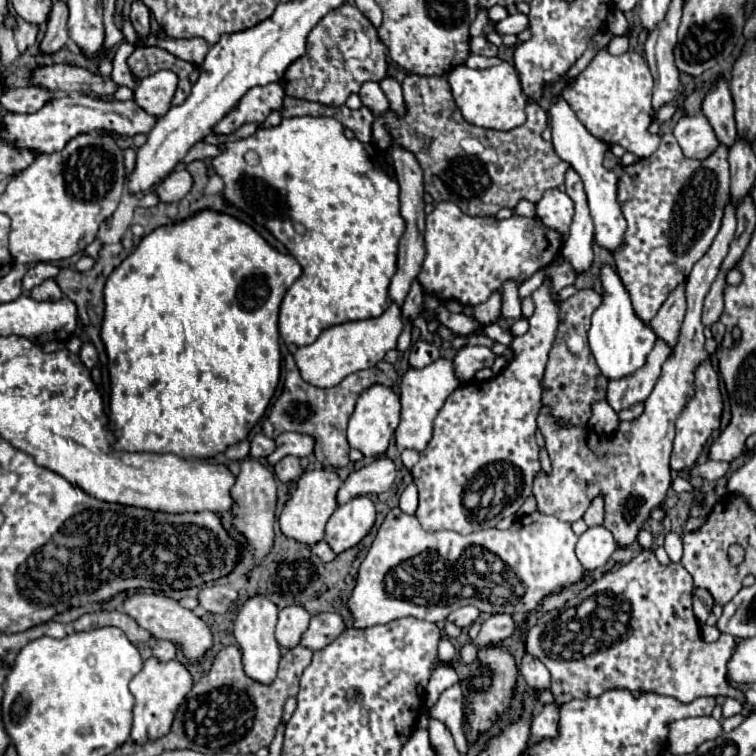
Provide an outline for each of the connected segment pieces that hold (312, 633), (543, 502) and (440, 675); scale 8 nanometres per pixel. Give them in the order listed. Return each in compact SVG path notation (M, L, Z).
M321 613L319 621L317 621L317 615L313 615L311 621L309 621L307 631L301 635L301 645L307 647L307 649L311 649L311 651L323 649L333 639L337 639L343 629L345 629L343 627L343 619L339 615Z
M729 203L723 213L721 229L711 243L709 251L693 265L691 275L685 281L687 313L679 335L679 345L671 359L663 363L661 377L645 403L645 411L635 421L623 421L613 437L601 437L587 427L557 427L547 407L541 407L537 417L539 431L545 437L547 453L551 459L551 475L539 473L533 483L533 495L537 497L539 511L553 515L561 521L577 521L579 513L585 513L593 497L605 497L605 527L613 533L619 547L633 543L639 529L649 519L651 511L665 501L667 489L671 487L669 455L675 437L675 419L681 415L685 405L695 393L695 369L709 359L703 337L703 299L715 281L721 263L729 251L729 243L735 235L735 205Z
M439 667L439 669L435 669L433 675L431 675L431 679L429 679L429 685L425 689L425 693L427 693L427 705L431 707L439 699L439 695L447 687L451 687L453 683L457 683L457 681L459 681L459 677L457 677L455 669L451 669L451 667Z

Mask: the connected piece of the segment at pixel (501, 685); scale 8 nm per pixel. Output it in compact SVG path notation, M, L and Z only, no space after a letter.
M505 647L481 649L479 661L493 671L493 683L485 691L473 693L469 697L471 715L465 729L469 741L475 741L477 733L489 729L493 725L495 715L509 707L511 693L515 687L515 677L517 677L515 659Z

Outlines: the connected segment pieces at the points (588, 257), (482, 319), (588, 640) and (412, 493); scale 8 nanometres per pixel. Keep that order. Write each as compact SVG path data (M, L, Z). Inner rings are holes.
M571 167L565 173L565 187L567 195L575 203L575 217L571 223L569 239L563 245L563 257L575 267L577 273L583 273L593 263L593 219L589 215L583 181Z
M493 291L491 297L483 305L473 305L469 315L473 315L483 325L495 323L499 319L499 315L501 315L501 293Z
M643 549L635 559L623 565L623 569L607 573L601 579L593 581L563 609L555 609L543 615L539 623L529 631L525 649L527 653L539 657L551 671L551 693L559 703L597 697L607 689L631 689L631 693L651 689L659 695L671 695L683 703L693 701L695 697L709 695L737 697L737 689L733 689L725 679L725 663L731 657L729 651L735 647L735 639L727 635L727 641L717 641L715 645L701 641L701 627L699 621L693 617L691 599L693 579L685 571L685 567L679 563L661 565L653 551ZM587 597L597 597L597 611L589 613L587 617L571 615L565 619L565 613L569 609L577 609L577 605Z
M409 483L405 487L405 491L401 493L401 505L399 507L409 515L415 513L415 509L417 509L417 487L413 483Z

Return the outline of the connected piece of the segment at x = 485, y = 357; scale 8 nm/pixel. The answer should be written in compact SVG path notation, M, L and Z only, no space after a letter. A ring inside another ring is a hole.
M461 347L453 357L453 369L457 379L471 381L477 371L493 365L493 351L489 347Z

